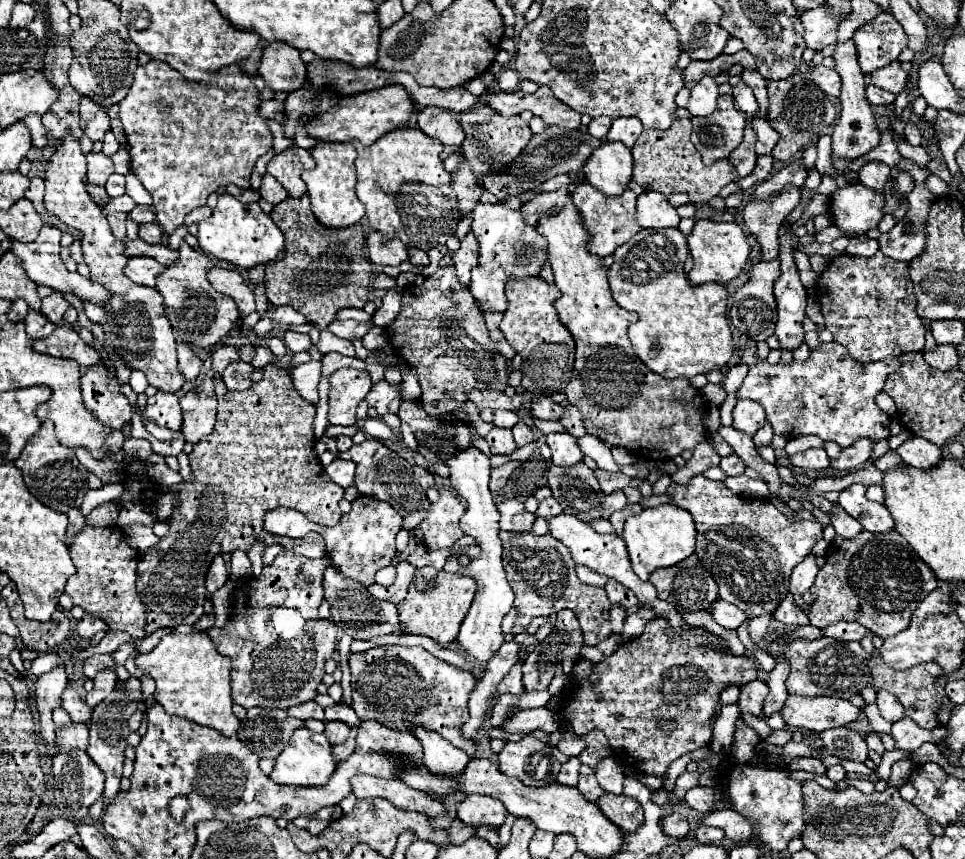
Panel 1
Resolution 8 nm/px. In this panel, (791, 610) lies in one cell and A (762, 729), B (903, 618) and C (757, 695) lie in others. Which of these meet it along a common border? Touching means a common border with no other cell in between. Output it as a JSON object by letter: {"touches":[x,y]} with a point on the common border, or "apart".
{"A":"apart","B":{"touches":[807,616]},"C":"apart"}

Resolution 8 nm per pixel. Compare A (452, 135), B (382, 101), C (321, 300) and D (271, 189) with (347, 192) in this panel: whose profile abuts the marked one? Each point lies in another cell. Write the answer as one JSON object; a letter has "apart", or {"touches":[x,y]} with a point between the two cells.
{"A":"apart","B":{"touches":[335,141]},"C":{"touches":[324,224]},"D":"apart"}

